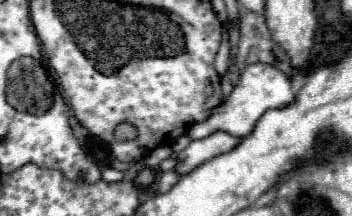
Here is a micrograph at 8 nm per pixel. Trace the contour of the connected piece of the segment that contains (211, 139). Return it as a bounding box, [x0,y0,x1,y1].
[176,131,242,175]

